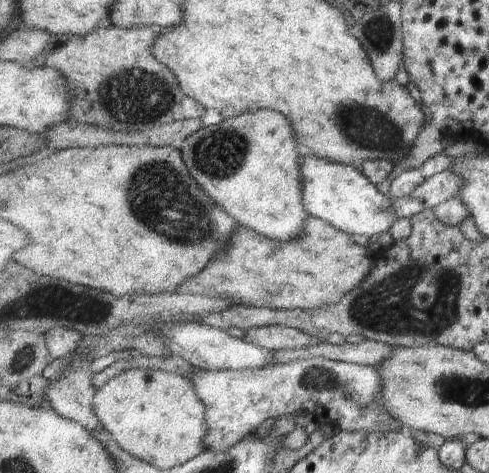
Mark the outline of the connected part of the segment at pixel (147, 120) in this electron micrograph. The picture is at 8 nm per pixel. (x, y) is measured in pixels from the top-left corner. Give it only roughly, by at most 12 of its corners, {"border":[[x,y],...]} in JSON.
{"border":[[160,29],[52,34],[33,65],[70,119],[142,132],[206,107],[154,55]]}

